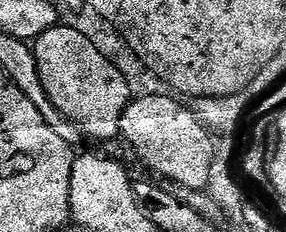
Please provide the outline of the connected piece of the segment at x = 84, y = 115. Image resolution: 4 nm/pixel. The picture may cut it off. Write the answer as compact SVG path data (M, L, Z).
M58 24L35 39L34 51L46 96L68 118L81 129L84 136L96 142L119 139L120 121L130 101L129 79L109 58L93 44L91 37L72 26Z

